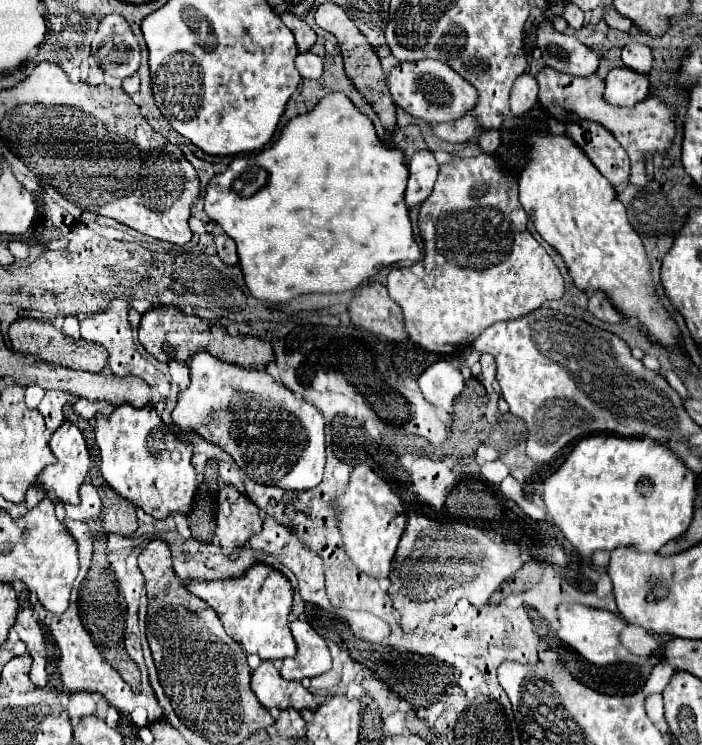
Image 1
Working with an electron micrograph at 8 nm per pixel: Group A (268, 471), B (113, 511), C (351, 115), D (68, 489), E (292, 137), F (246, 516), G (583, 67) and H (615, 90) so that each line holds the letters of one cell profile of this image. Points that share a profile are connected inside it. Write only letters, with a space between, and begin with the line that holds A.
A
B
C E
D
F
G
H

